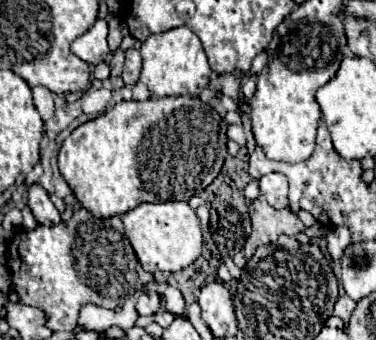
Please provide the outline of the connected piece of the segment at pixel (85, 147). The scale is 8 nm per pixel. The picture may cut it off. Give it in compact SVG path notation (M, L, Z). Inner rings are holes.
M150 97L148 101L122 101L122 103L116 103L110 111L98 115L96 119L82 123L80 127L76 127L66 137L66 141L62 143L62 149L58 153L58 167L60 167L62 177L70 185L74 197L80 201L80 205L84 209L88 209L94 217L114 217L114 215L124 215L130 209L134 209L134 207L138 207L140 203L146 203L146 201L148 203L188 201L192 195L202 193L216 179L216 175L222 169L222 163L224 163L226 155L228 155L226 153L226 141L228 141L228 137L226 137L226 123L224 123L224 119L210 105L202 103L196 97Z

